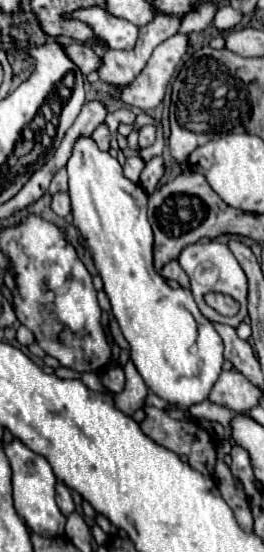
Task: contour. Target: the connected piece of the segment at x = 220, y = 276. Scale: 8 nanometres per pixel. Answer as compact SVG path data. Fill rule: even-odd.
M211 240L211 242L207 242L207 244L195 242L195 244L189 244L187 248L183 248L177 260L179 260L181 268L183 268L183 270L187 272L187 276L189 276L191 292L193 292L195 302L203 316L211 320L211 322L225 322L225 324L237 328L237 326L243 322L243 318L247 316L247 278L245 278L243 268L239 266L237 258L233 256L233 252L227 248L227 244L221 244L221 242L215 242L215 240ZM209 290L211 290L211 292L221 292L221 294L233 296L233 298L241 304L241 310L237 312L237 316L225 318L225 320L219 318L219 314L204 301L203 296L205 296Z

